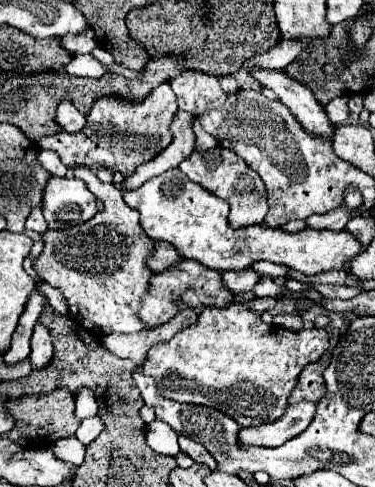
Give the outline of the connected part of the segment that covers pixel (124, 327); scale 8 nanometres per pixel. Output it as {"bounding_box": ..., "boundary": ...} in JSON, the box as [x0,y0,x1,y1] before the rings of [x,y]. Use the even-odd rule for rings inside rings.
{"bounding_box":[33,166,155,336],"boundary":[[[73,166],[73,176],[87,184],[87,188],[105,204],[105,210],[83,226],[47,230],[43,234],[45,248],[33,262],[33,268],[39,278],[63,292],[71,318],[91,334],[105,336],[113,332],[129,334],[145,330],[149,326],[137,318],[137,310],[145,296],[145,286],[149,286],[149,278],[155,274],[147,266],[147,258],[153,254],[153,242],[141,230],[139,214],[125,204],[121,190],[101,182],[93,170],[83,166]]]}

